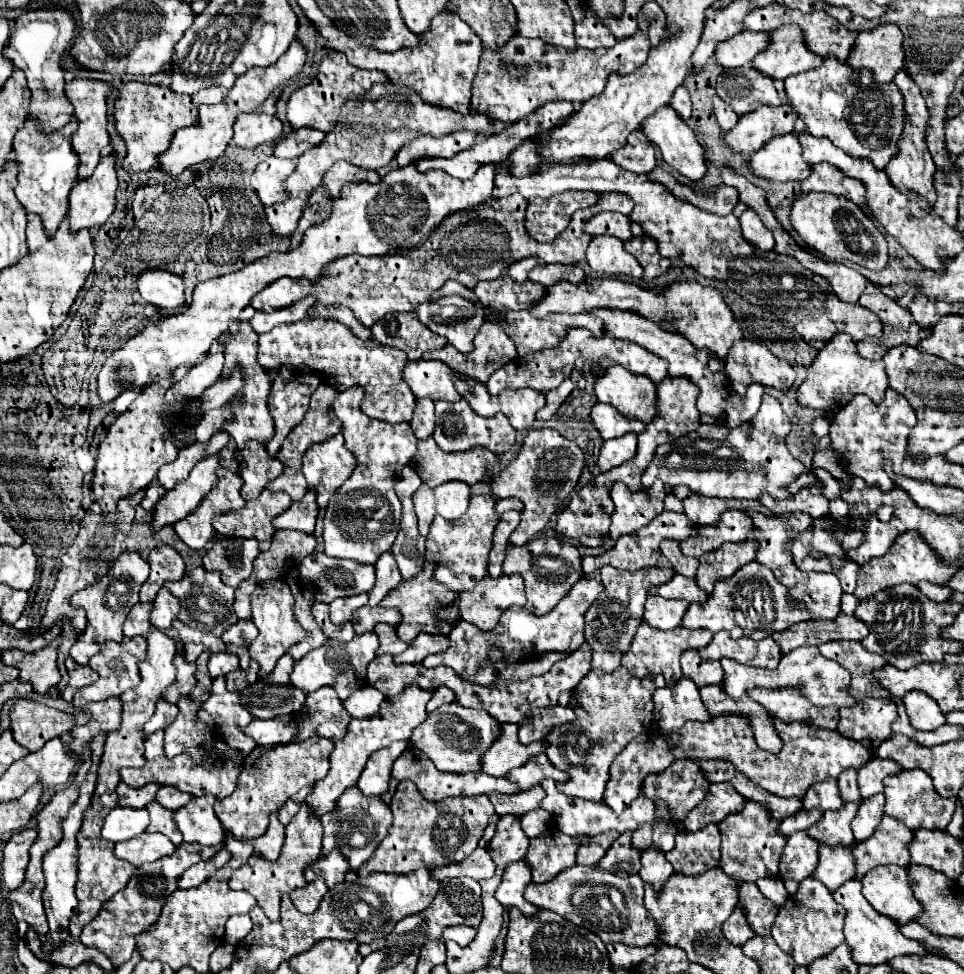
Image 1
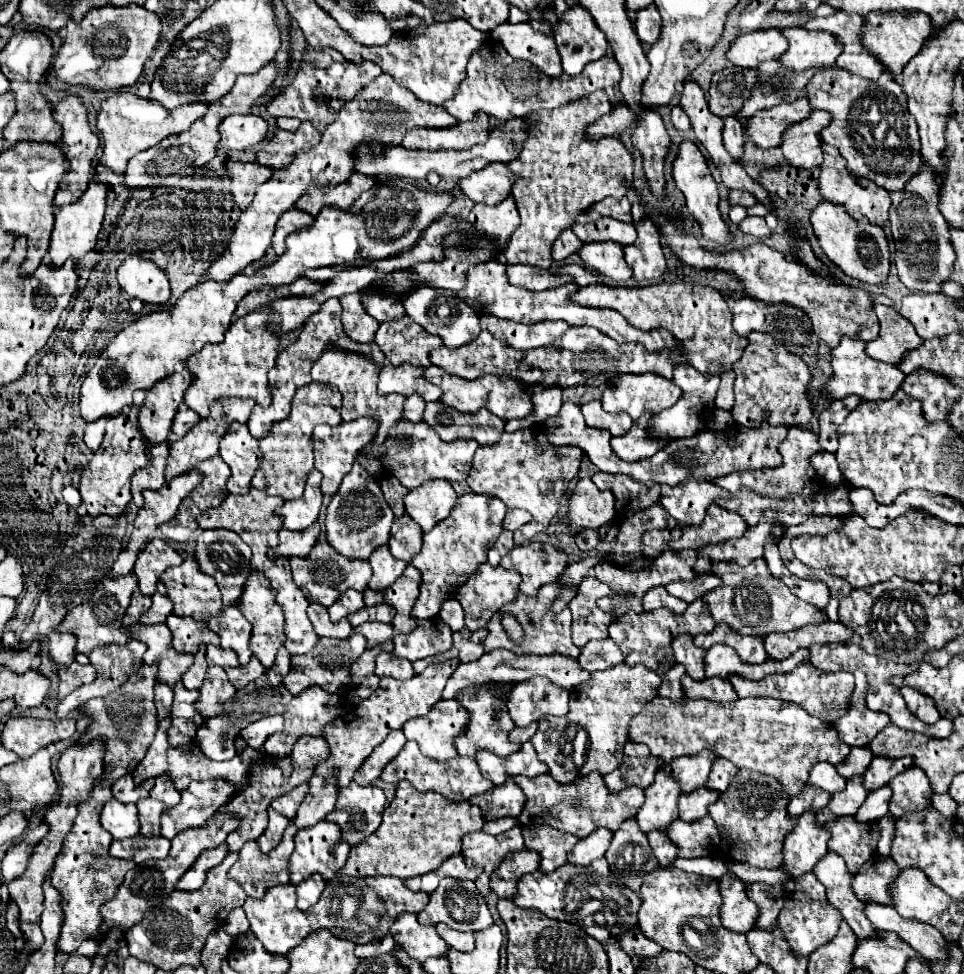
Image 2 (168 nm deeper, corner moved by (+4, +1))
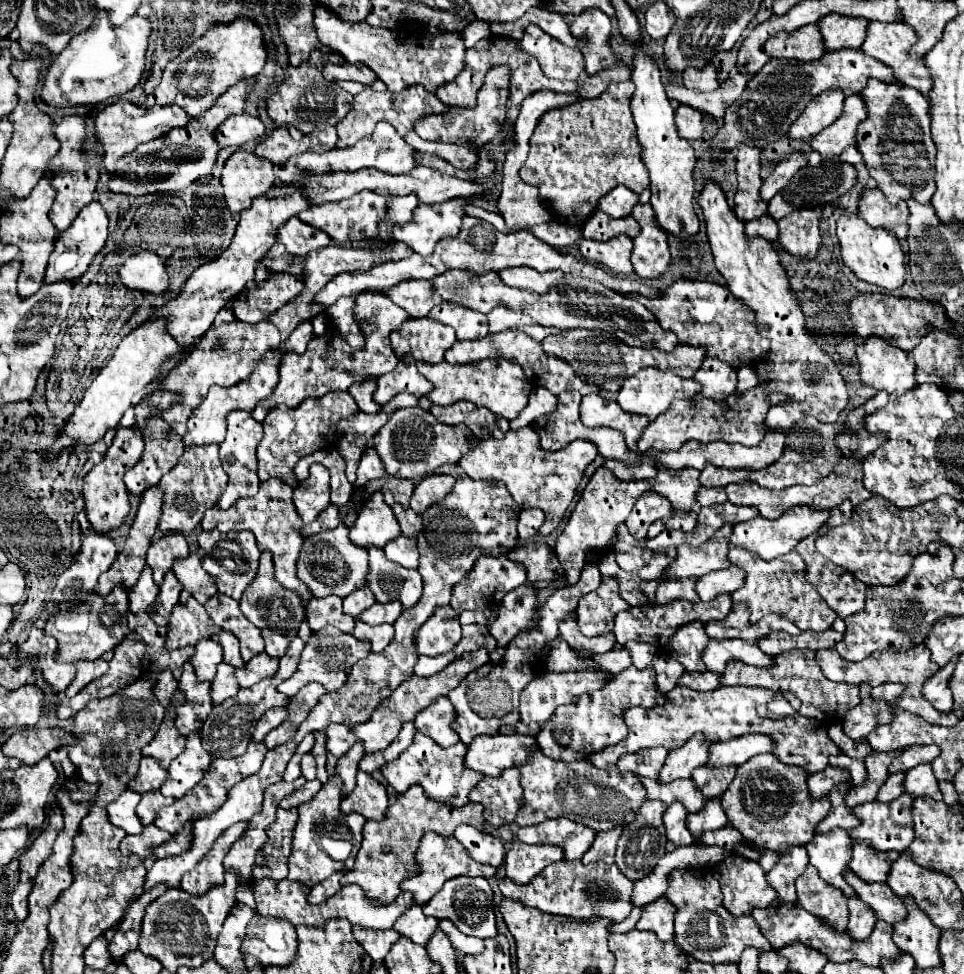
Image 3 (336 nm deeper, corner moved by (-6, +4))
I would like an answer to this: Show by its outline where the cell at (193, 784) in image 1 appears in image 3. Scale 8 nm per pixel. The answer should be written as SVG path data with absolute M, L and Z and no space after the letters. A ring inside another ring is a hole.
M165 719L163 725L159 727L159 733L155 735L155 739L145 745L143 749L143 755L147 757L155 757L163 769L169 769L169 763L185 751L185 743L187 739L183 735L177 733L175 725L171 719Z

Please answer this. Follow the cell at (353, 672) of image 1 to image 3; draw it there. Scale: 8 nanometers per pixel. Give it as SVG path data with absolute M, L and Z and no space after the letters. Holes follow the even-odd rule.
M323 627L321 631L315 633L315 637L311 637L311 641L305 645L303 653L301 653L301 661L297 671L279 685L281 693L287 693L289 697L293 697L303 685L317 681L321 683L327 691L335 691L339 687L345 685L347 675L351 671L351 665L355 665L355 661L367 657L367 653L371 651L371 641L363 641L363 639L355 639L353 635L341 633L335 627Z

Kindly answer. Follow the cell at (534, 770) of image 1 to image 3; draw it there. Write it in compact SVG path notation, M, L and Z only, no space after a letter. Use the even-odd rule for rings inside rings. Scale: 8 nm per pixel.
M479 735L469 745L467 767L489 777L499 777L505 769L525 765L539 751L535 737L527 735Z

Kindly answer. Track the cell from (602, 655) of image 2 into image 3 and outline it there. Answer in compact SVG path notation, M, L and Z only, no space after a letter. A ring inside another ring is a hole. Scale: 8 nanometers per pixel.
M627 641L625 645L619 645L615 643L615 649L627 649L631 653L631 659L633 659L633 665L637 669L645 669L651 665L651 659L655 655L655 647L653 645L647 645L647 643L639 643L639 641Z

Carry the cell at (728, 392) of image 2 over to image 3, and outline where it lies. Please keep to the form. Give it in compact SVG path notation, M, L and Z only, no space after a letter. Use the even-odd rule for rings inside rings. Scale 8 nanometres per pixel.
M745 365L737 371L737 393L745 393L757 385L755 369L751 365Z

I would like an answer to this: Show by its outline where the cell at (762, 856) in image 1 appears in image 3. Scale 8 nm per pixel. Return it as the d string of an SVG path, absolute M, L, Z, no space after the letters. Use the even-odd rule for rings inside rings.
M771 753L755 755L737 767L735 779L721 797L723 811L749 845L783 855L793 845L807 845L815 835L815 825L829 809L825 797L823 801L811 801L805 779L803 769L785 765Z

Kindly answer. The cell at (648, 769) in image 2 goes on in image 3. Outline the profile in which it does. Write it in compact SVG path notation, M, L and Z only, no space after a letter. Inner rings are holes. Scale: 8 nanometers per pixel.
M641 749L639 753L623 755L617 761L617 767L623 773L631 771L631 773L635 773L639 777L657 779L659 771L661 771L661 767L665 763L665 757L667 757L667 749Z

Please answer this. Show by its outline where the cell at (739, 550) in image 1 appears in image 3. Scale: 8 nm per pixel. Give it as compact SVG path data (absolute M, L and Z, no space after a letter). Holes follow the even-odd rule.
M803 505L799 507L793 507L789 511L785 511L779 519L765 519L765 517L755 517L751 521L745 521L745 523L739 523L739 525L733 525L733 533L729 537L729 549L733 547L743 547L751 553L757 553L761 559L765 561L771 561L779 555L785 555L789 553L803 537L807 535L813 535L827 519L827 513L829 511L819 511L819 509L807 509Z

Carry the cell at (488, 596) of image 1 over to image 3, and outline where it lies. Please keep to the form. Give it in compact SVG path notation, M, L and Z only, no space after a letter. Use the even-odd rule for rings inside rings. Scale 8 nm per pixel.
M481 557L477 563L475 563L475 569L471 571L471 577L465 577L465 581L459 581L459 585L455 585L455 593L451 597L451 607L457 611L457 609L469 609L469 611L495 611L499 609L503 597L519 587L527 583L527 577L525 577L525 569L523 565L507 559L507 557Z

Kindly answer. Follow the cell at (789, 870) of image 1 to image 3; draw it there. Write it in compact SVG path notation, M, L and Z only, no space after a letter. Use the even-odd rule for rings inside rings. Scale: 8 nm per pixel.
M851 783L839 785L835 791L831 791L827 795L827 799L831 801L831 809L829 809L827 817L815 827L815 833L827 833L835 827L851 831L851 829L855 829L855 825L859 825L859 819L851 813L851 809L847 809L843 805L843 793L847 793L847 789L851 789Z

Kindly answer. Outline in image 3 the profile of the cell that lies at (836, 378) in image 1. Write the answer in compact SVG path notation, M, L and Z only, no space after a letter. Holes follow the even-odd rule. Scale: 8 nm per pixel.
M867 337L865 343L857 345L857 361L859 361L861 381L877 391L887 391L889 395L903 395L915 387L915 363L907 357L905 351L887 345L879 337Z

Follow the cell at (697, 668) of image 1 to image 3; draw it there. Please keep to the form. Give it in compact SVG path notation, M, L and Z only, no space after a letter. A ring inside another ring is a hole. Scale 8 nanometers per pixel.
M693 621L677 629L675 637L669 641L671 651L675 653L677 661L685 667L685 671L705 671L703 665L703 651L709 643L709 637L703 629L703 623Z

